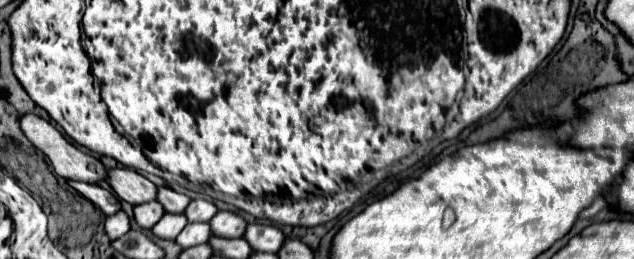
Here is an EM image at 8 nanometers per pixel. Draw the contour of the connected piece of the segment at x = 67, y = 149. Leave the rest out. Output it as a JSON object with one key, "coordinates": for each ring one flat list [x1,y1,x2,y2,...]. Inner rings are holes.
{"coordinates":[[27,114,27,116,21,118,21,130,23,130,25,136,33,142,33,146,35,146,37,150,41,150,41,152,49,158,51,168,53,168,53,172,55,172,57,176,63,176,63,178,67,178,67,180,81,180,81,182,89,182,89,184,107,180,107,168,105,168,105,164,103,164,99,158,95,158,95,156,91,156,91,154,79,150,75,144,71,144,71,142,69,142,53,124,49,124,47,120,43,120,43,118,39,118,39,116,33,116,33,114]]}

